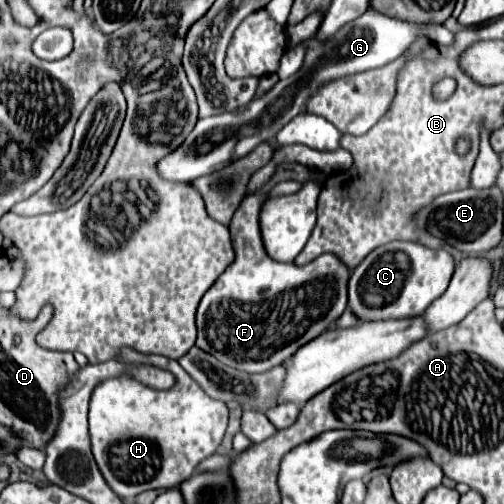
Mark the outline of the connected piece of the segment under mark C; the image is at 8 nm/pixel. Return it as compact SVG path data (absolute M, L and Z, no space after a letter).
M393 241L377 247L361 261L349 279L349 309L359 321L389 321L419 317L445 293L453 275L453 257L443 249L427 249L419 243Z

